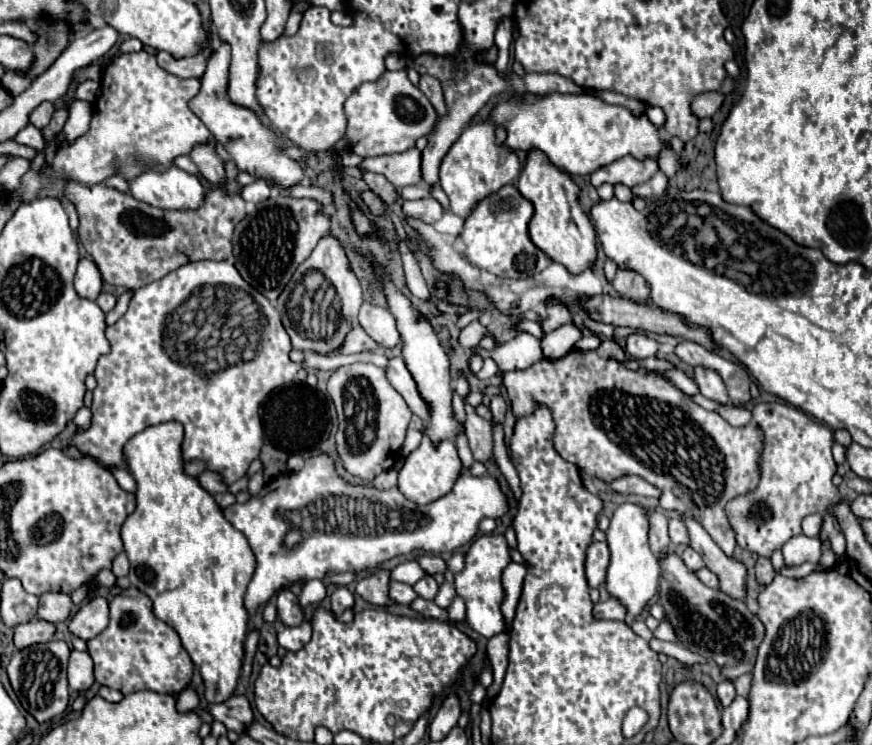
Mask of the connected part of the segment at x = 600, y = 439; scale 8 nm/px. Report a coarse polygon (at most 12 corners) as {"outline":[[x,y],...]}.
{"outline":[[613,339],[509,371],[519,419],[605,483],[643,477],[731,557],[765,443]]}

